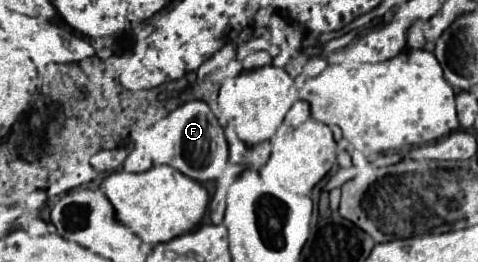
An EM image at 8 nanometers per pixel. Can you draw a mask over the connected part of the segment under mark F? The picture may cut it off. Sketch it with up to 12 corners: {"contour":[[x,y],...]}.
{"contour":[[203,100],[143,132],[155,164],[199,182],[229,162],[223,126]]}

